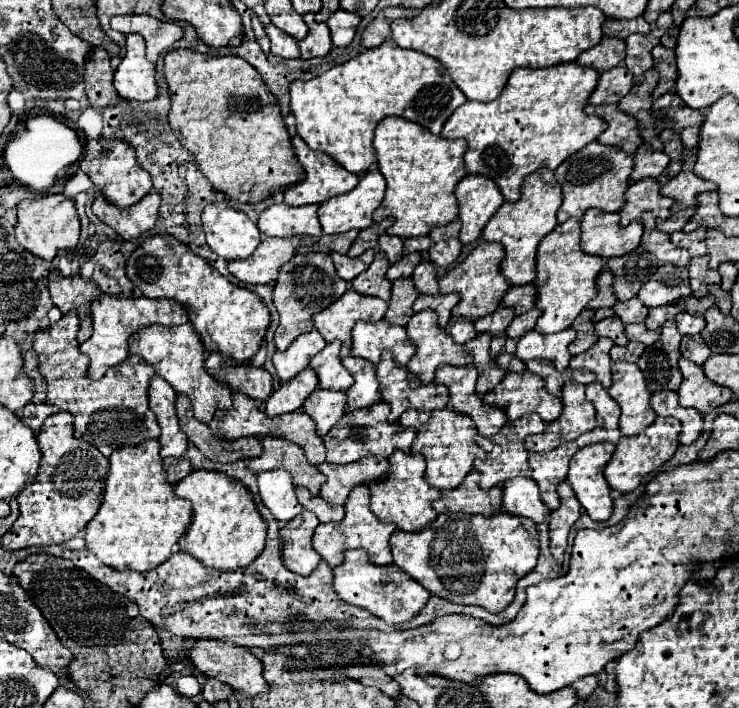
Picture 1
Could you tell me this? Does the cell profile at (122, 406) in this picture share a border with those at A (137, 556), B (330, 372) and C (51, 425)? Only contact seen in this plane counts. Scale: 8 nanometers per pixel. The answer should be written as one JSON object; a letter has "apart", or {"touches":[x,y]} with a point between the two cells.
{"A":{"touches":[133,445]},"B":"apart","C":{"touches":[81,439]}}

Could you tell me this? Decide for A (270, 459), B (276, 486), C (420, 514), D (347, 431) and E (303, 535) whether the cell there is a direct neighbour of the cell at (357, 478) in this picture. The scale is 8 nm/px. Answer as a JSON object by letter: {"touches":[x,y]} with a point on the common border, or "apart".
{"A":{"touches":[323,476]},"B":"apart","C":{"touches":[386,477]},"D":{"touches":[357,461]},"E":"apart"}

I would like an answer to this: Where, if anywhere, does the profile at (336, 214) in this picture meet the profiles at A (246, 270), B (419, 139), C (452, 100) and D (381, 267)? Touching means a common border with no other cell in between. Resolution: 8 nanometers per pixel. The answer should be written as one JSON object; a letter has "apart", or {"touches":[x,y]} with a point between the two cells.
{"A":"apart","B":{"touches":[384,191]},"C":{"touches":[367,171]},"D":"apart"}

